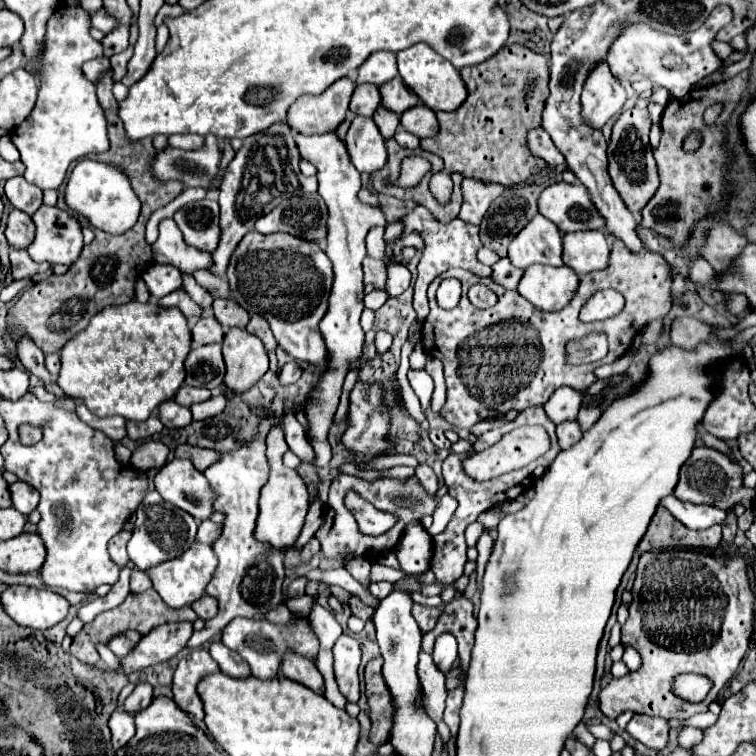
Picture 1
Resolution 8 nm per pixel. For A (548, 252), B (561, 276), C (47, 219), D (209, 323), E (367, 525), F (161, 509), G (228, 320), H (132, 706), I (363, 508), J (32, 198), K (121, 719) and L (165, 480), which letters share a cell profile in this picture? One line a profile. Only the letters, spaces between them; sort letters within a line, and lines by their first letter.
A
B
C
D
E I
F
G
H
J
K
L

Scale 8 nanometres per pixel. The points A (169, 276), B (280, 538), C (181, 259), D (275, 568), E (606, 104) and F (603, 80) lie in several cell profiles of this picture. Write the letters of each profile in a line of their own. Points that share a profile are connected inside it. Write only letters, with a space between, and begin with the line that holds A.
A
B
C
D
E F

